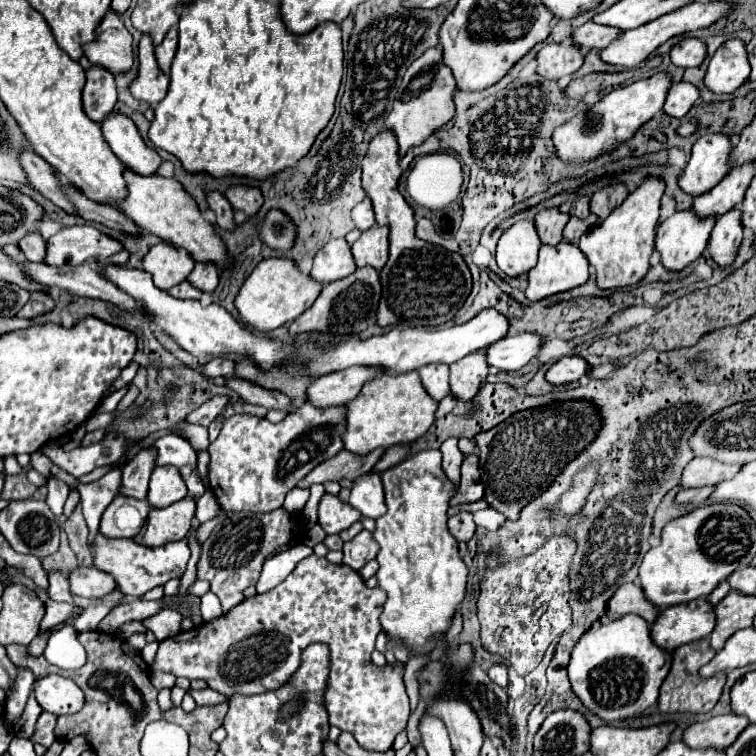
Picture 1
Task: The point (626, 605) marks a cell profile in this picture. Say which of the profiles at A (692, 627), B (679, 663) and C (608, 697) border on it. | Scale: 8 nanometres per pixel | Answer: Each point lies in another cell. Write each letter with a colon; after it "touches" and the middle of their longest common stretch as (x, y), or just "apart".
A: touches (656, 618)
B: apart
C: touches (632, 614)

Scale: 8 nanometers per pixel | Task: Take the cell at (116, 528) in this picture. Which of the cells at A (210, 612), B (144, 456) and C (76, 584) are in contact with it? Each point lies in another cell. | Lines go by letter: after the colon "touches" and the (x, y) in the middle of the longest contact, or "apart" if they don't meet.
A: apart
B: touches (131, 497)
C: apart

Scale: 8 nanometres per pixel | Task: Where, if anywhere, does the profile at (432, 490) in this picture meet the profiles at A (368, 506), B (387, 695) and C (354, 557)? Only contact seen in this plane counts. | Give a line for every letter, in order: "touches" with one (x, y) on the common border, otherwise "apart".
A: touches (384, 496)
B: touches (382, 606)
C: touches (376, 543)

